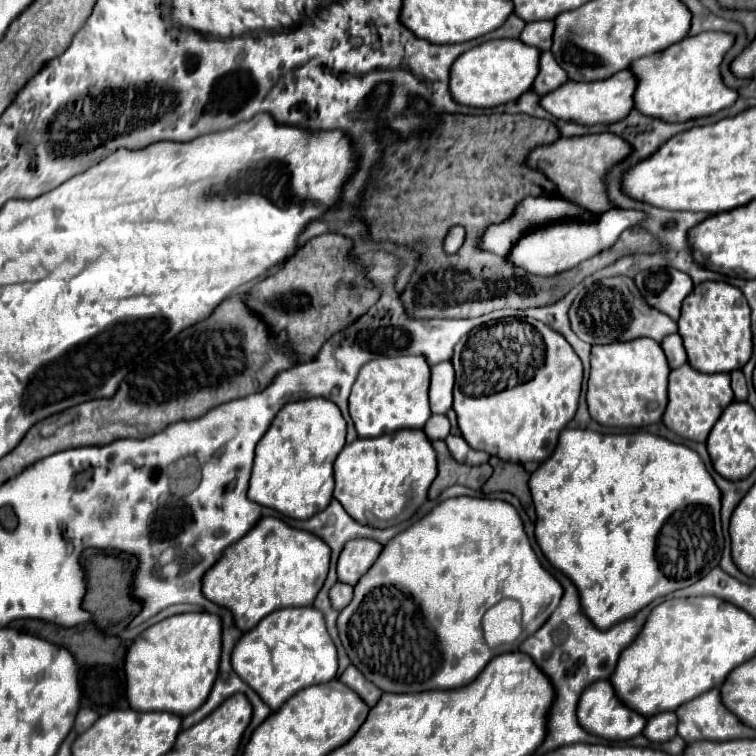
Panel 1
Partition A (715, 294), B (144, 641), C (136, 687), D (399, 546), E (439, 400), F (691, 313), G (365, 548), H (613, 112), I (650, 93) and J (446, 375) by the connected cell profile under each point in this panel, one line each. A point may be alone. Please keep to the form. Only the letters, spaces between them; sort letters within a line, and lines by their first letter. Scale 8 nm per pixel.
A F
B C
D
E J
G
H
I

